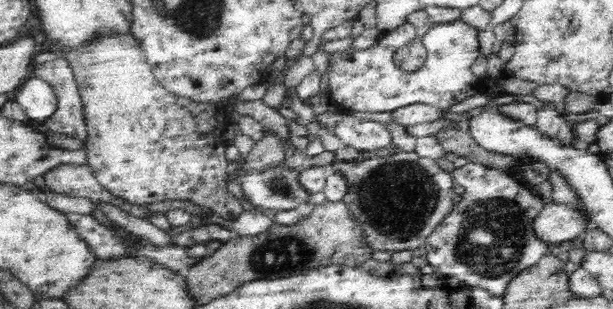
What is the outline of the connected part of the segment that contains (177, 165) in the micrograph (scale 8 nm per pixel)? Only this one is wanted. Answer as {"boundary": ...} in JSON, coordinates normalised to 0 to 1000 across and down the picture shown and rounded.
{"boundary":[[[214,100],[157,107],[147,129],[117,155],[95,133],[77,133],[75,149],[73,168],[104,188],[117,220],[140,398],[140,528],[166,602],[227,667],[290,644],[336,670],[375,718],[395,696],[395,654],[372,618],[367,583],[372,524],[365,498],[369,463],[362,443],[378,385],[364,330],[323,330],[271,291],[253,252],[238,168]]]}

